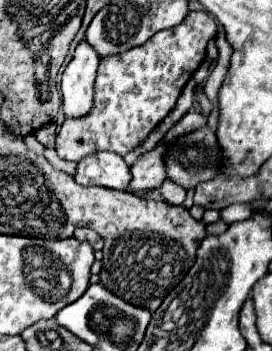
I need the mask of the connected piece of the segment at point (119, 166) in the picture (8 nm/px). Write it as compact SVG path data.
M99 152L79 162L75 180L83 186L105 186L115 190L127 190L131 172L121 156L112 152Z

